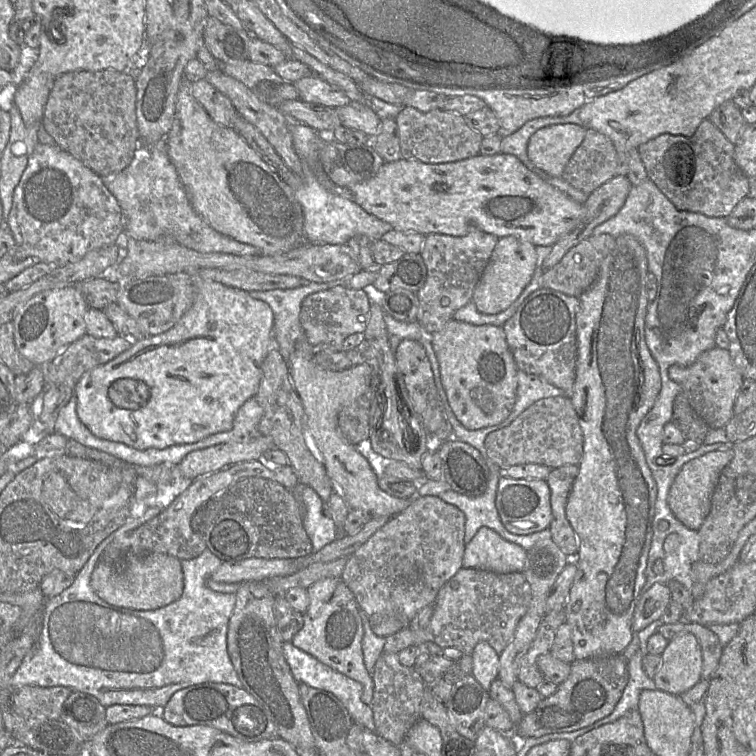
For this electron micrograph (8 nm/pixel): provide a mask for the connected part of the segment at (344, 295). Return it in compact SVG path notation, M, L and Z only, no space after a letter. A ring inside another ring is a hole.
M336 286L305 298L300 320L305 336L315 349L341 351L343 341L352 334L363 334L369 321L370 302L363 289Z

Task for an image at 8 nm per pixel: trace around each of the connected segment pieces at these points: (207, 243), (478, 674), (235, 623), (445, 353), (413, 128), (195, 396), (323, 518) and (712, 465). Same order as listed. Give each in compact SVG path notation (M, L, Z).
M160 139L151 147L138 145L126 168L102 180L118 201L125 230L130 237L159 243L178 243L200 253L263 256L258 248L217 232L195 212L168 156L165 139Z
M481 641L473 649L472 675L485 691L489 691L492 682L499 674L499 654L489 643Z
M264 581L243 582L235 594L236 603L228 626L227 652L242 688L260 703L280 738L294 748L315 749L310 723L300 699L298 683L283 654L284 641L274 615L277 596L269 590Z
M452 318L443 328L431 334L431 341L449 406L462 426L468 430L479 430L503 422L510 415L515 403L518 369L502 326L473 325Z
M405 106L396 117L402 159L426 164L455 162L479 154L483 137L470 128L463 116L444 111L420 112Z
M197 274L187 275L190 275L194 287L194 301L171 329L158 335L133 341L133 345L128 350L111 361L87 371L75 384L74 396L77 399L77 415L95 436L124 443L138 450L165 449L173 445L195 443L212 434L231 430L239 408L257 393L262 376L262 364L269 351L274 325L274 314L271 307L266 302L253 298L247 291L203 279Z
M309 486L301 490L302 520L313 552L339 538L335 523L320 496Z
M733 450L707 452L686 462L675 477L667 495L667 503L675 517L688 529L698 530L707 517L718 478L733 458Z

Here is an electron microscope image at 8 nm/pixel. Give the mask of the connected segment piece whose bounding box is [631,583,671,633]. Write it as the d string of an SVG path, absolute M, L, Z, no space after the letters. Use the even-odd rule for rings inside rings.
M654 583L646 590L633 611L631 628L634 633L639 632L652 622L659 620L671 601L671 593L667 585Z

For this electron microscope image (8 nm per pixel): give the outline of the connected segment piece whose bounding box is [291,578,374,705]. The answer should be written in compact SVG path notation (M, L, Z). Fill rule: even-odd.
M324 578L307 588L309 606L303 613L303 627L293 636L292 645L315 657L321 663L359 682L363 686L361 700L370 705L374 686L364 664L364 634L360 607L353 592L341 578Z

